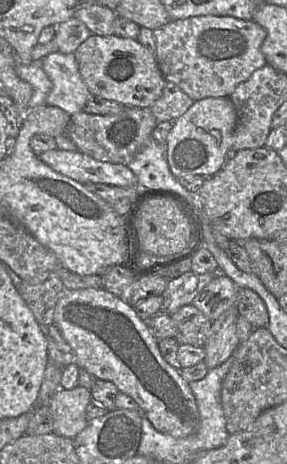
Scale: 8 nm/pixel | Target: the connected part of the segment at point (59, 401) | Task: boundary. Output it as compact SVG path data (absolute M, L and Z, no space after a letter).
M81 386L56 392L51 400L53 433L74 439L87 426L86 408L91 400L91 391Z

